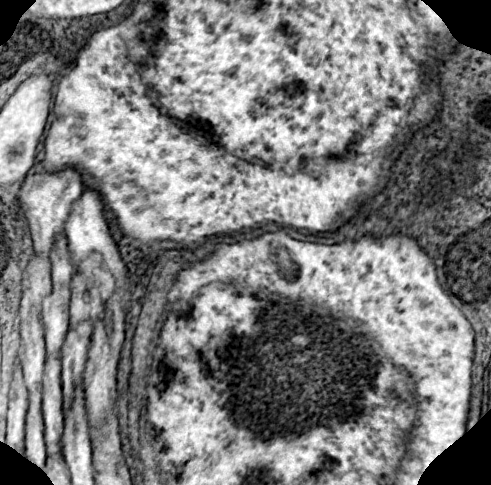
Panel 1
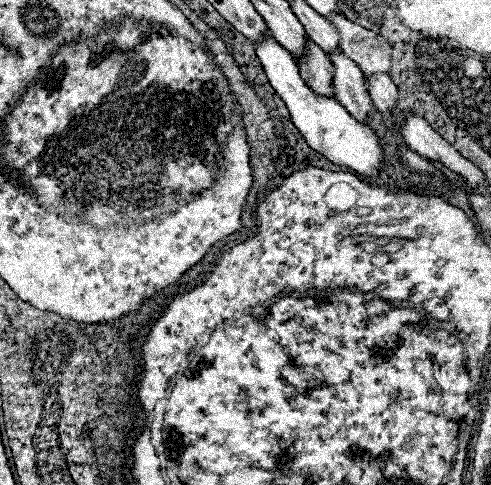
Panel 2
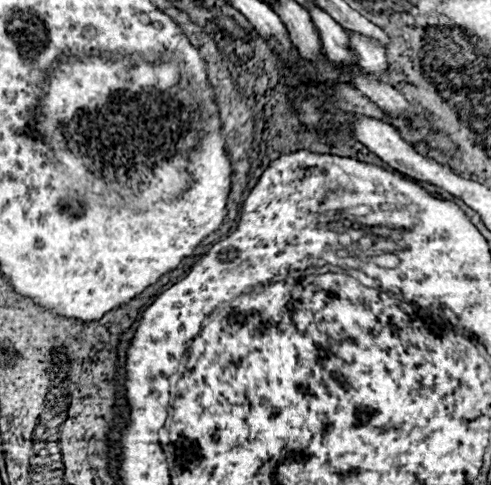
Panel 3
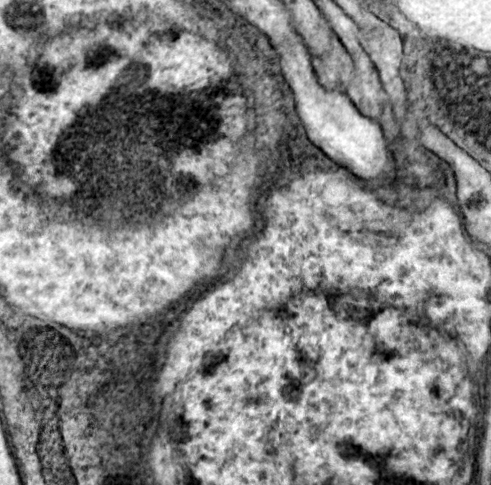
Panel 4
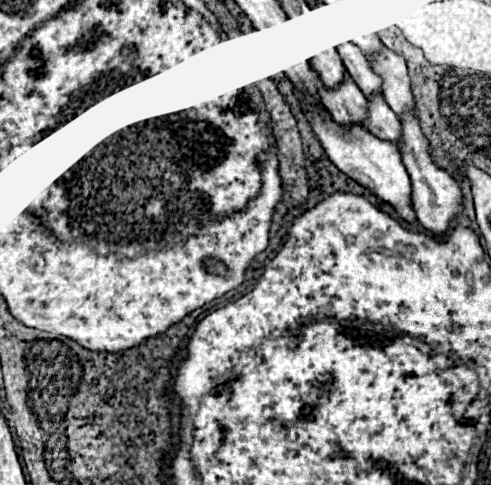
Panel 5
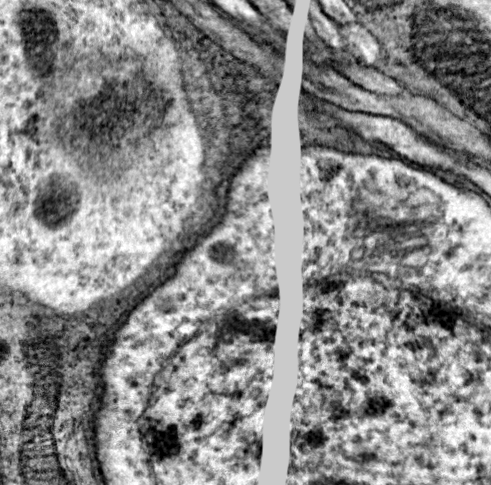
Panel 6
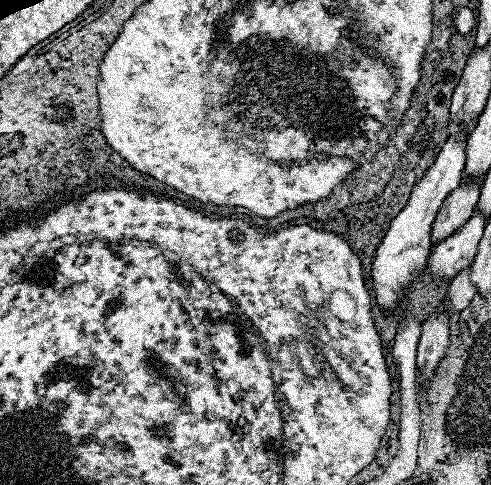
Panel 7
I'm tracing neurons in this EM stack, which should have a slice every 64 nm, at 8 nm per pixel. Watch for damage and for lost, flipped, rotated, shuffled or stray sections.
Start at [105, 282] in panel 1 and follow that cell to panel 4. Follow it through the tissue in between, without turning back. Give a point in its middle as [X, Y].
[335, 69]

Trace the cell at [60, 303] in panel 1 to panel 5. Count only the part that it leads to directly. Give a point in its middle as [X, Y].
[356, 64]

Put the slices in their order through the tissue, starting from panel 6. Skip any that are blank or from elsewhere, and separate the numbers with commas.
6, 3, 7, 2, 4, 5, 1

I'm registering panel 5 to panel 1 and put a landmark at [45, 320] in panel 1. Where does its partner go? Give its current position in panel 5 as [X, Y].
[378, 76]

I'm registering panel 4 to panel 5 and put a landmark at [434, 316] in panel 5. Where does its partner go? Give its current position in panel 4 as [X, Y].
[412, 286]

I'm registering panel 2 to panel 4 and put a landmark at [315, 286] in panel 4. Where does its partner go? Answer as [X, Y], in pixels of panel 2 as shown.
[304, 292]

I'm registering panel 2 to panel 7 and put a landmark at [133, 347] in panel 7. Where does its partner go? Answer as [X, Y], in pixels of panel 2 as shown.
[289, 401]

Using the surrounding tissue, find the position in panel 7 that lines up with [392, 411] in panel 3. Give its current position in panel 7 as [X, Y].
[182, 451]

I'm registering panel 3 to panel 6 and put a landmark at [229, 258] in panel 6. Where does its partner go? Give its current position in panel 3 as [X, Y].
[231, 257]

